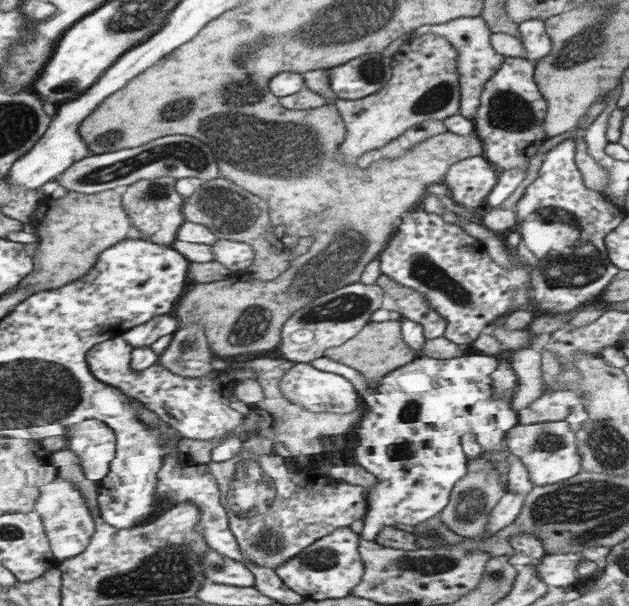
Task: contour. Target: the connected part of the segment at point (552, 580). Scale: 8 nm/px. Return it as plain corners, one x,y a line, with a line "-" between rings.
556,552
556,556
542,556
542,560
538,560
536,572
538,578
550,588
570,588
578,580
578,566
584,560
586,558
580,554

